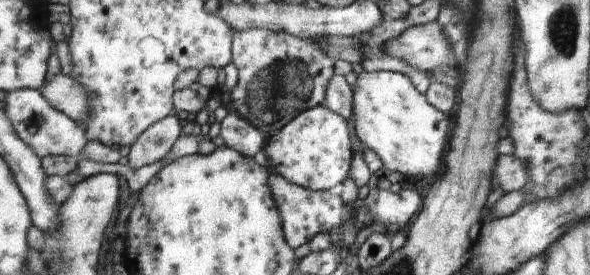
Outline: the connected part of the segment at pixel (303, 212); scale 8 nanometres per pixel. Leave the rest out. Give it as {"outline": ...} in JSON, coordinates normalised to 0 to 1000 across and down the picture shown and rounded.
{"outline":[[[461,629],[454,651],[459,709],[469,742],[480,862],[483,884],[493,905],[503,905],[515,884],[524,884],[541,844],[559,844],[585,811],[586,764],[583,731],[576,713],[561,705],[556,695],[517,687],[500,665],[483,658],[476,636]]]}

